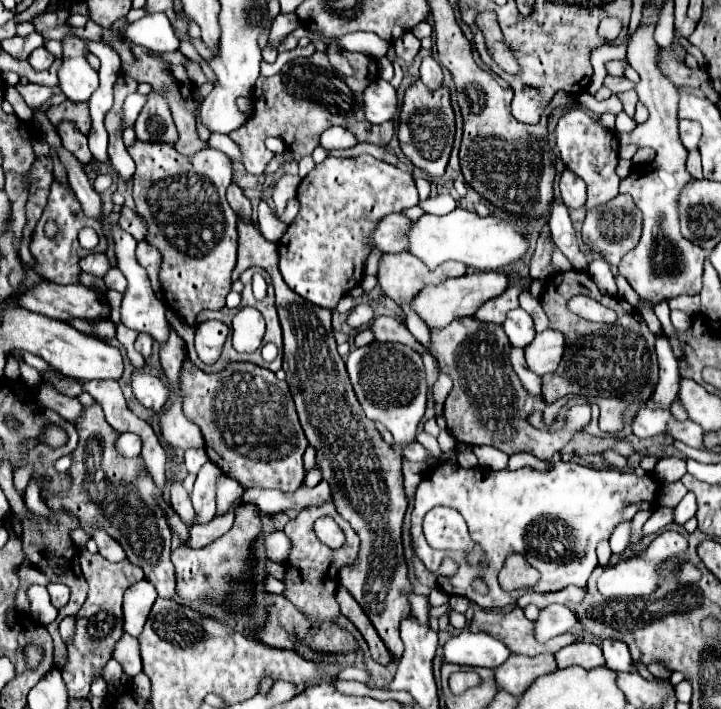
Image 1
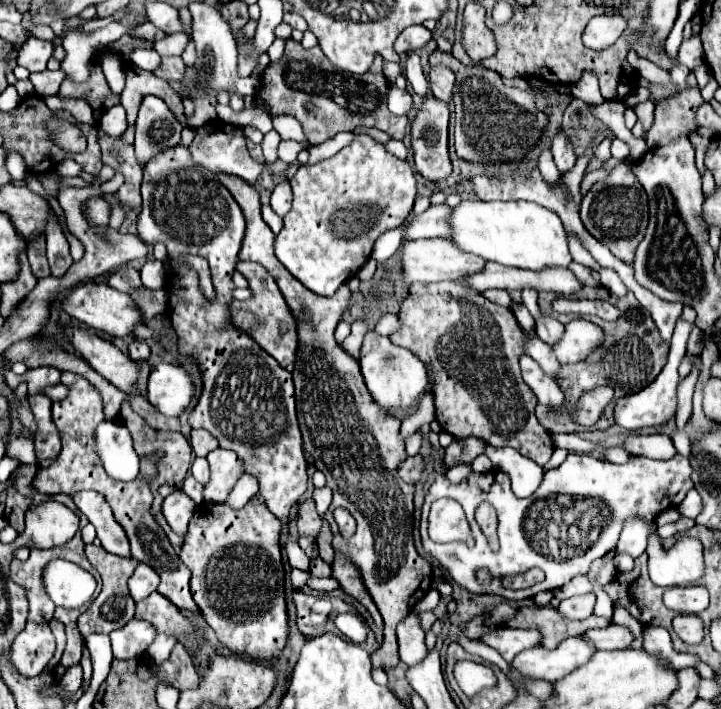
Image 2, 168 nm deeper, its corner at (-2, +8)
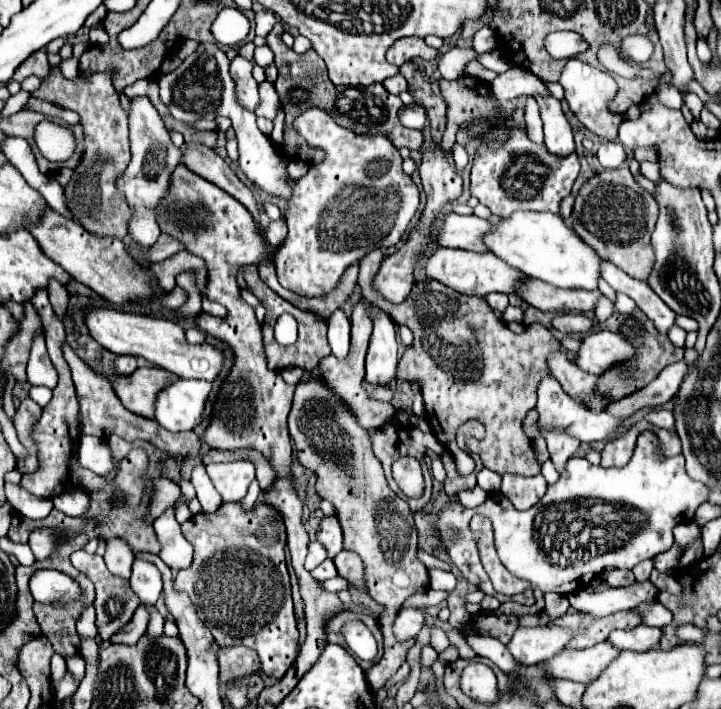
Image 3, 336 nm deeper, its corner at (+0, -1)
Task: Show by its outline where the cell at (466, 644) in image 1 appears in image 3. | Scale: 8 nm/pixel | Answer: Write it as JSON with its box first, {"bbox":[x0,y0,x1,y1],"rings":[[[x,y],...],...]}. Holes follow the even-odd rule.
{"bbox":[508,627,572,665],"rings":[[[518,627],[508,651],[522,665],[536,665],[560,653],[570,637],[572,631],[560,627]]]}

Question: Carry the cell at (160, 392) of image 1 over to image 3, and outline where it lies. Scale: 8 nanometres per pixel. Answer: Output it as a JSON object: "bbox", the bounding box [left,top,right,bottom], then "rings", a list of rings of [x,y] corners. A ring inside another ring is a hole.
{"bbox":[154,379,210,431],"rings":[[[176,379],[156,395],[154,421],[168,431],[190,431],[202,421],[202,409],[210,393],[208,381]]]}

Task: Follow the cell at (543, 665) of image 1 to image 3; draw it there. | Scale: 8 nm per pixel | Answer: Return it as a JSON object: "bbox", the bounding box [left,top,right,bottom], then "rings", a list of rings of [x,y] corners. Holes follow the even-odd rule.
{"bbox":[542,643,618,683],"rings":[[[598,643],[588,649],[564,649],[554,659],[548,659],[542,669],[554,679],[570,679],[580,683],[590,683],[594,677],[600,675],[602,669],[618,655],[618,651],[608,643]]]}

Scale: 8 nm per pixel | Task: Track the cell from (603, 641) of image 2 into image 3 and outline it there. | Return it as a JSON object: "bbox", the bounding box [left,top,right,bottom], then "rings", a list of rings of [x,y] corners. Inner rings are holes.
{"bbox":[608,625,662,651],"rings":[[[638,625],[628,631],[612,631],[608,641],[614,643],[614,647],[618,647],[618,651],[622,651],[622,649],[648,651],[648,649],[652,649],[654,643],[660,641],[660,637],[662,637],[660,629],[648,627],[648,625]]]}

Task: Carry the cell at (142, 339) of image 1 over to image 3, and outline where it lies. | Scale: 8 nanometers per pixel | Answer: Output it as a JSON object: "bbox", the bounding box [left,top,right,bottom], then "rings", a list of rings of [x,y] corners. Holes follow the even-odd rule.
{"bbox":[116,355,138,375],"rings":[[[120,355],[116,359],[116,373],[122,373],[122,375],[130,375],[134,369],[138,369],[138,359],[134,355]]]}

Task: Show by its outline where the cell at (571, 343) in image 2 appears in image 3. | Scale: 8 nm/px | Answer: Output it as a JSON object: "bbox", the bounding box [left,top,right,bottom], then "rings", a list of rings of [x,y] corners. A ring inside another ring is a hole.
{"bbox":[574,331,634,375],"rings":[[[598,331],[588,333],[582,339],[580,349],[574,355],[574,363],[592,375],[604,373],[614,363],[622,363],[634,357],[634,347],[618,333]]]}

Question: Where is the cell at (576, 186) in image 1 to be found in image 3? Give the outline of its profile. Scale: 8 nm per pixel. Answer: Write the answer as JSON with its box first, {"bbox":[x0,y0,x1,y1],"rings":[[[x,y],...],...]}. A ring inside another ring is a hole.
{"bbox":[536,97,574,157],"rings":[[[536,97],[540,105],[540,115],[544,121],[544,141],[552,155],[566,157],[574,153],[574,139],[568,119],[564,117],[562,105],[554,97]]]}

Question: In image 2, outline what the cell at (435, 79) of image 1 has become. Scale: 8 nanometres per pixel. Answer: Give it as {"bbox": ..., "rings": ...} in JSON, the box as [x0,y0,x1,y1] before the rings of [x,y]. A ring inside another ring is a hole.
{"bbox":[430,66,454,104],"rings":[[[436,66],[430,70],[430,90],[444,104],[450,104],[452,100],[452,86],[454,86],[454,74],[448,72],[446,66]]]}

